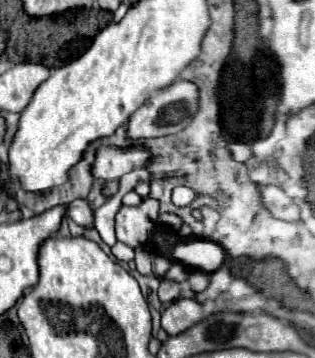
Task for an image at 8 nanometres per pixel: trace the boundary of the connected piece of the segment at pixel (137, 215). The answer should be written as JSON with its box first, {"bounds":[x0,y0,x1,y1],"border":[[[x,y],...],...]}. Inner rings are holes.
{"bounds":[115,198,159,248],"border":[[[153,198],[141,200],[139,206],[121,206],[115,216],[117,240],[129,244],[131,248],[141,246],[153,229],[159,217],[159,202]]]}

